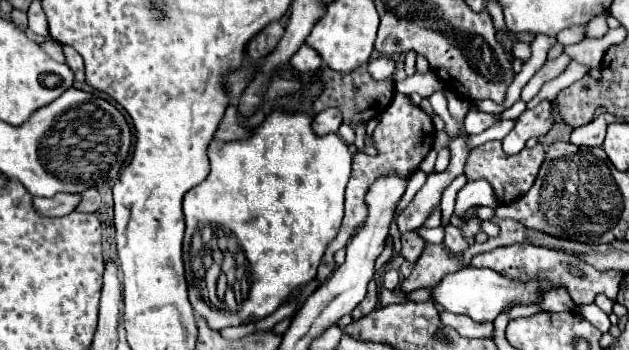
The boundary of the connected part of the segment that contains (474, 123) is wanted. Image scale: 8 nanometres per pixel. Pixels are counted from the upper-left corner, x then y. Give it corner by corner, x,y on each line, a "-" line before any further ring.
479,110
469,112
465,116
465,132
467,134
481,134
483,130
487,130
497,120
503,120
503,118
505,118
505,112
497,114
497,116
491,116
491,114
485,114
485,112
479,112

